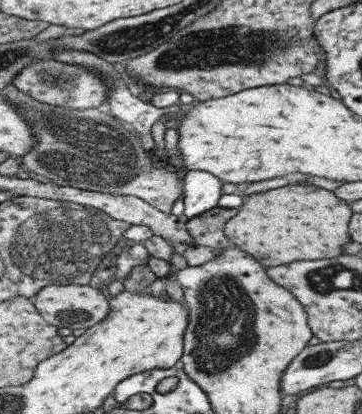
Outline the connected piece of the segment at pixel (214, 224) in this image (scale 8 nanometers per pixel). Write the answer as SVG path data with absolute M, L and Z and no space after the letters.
M214 207L187 220L184 229L194 245L222 250L229 243L224 236L224 224L236 215L237 211L238 209Z

